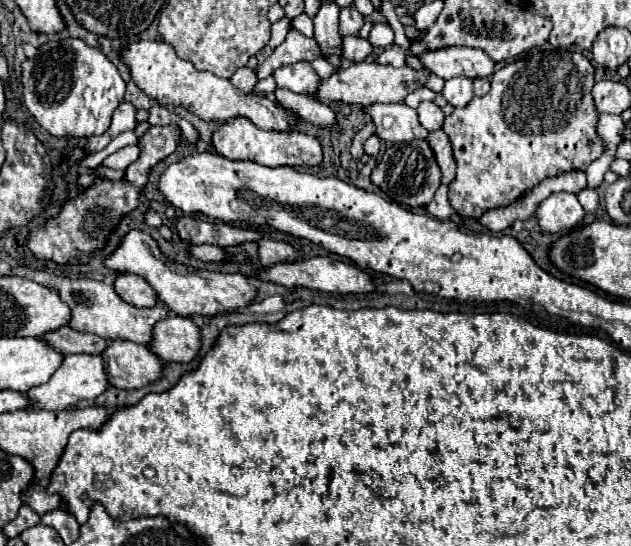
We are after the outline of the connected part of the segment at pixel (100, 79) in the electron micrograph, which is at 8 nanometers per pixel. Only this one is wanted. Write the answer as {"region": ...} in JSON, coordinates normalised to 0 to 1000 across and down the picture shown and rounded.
{"region":[[[117,68],[70,79],[57,104],[41,108],[35,115],[35,156],[38,192],[48,211],[92,255],[162,247],[200,167],[184,119],[158,90]]]}

